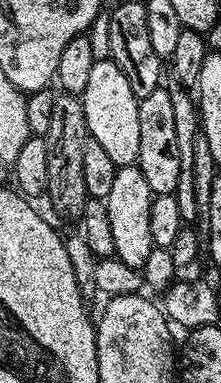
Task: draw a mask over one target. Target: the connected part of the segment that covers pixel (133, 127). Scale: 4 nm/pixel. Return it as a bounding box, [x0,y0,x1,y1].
[83,57,138,167]

